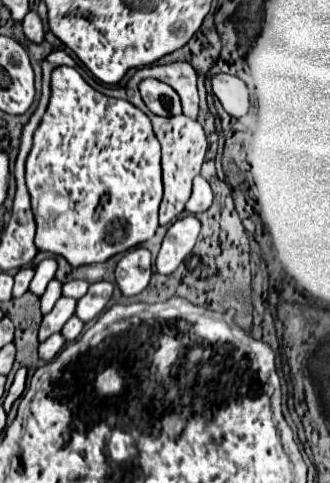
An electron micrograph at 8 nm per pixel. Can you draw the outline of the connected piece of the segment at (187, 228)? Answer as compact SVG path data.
M192 214L182 220L176 220L168 228L168 232L162 240L162 248L158 252L158 258L156 258L158 274L168 276L182 264L182 260L192 252L198 232L200 232L200 222Z

